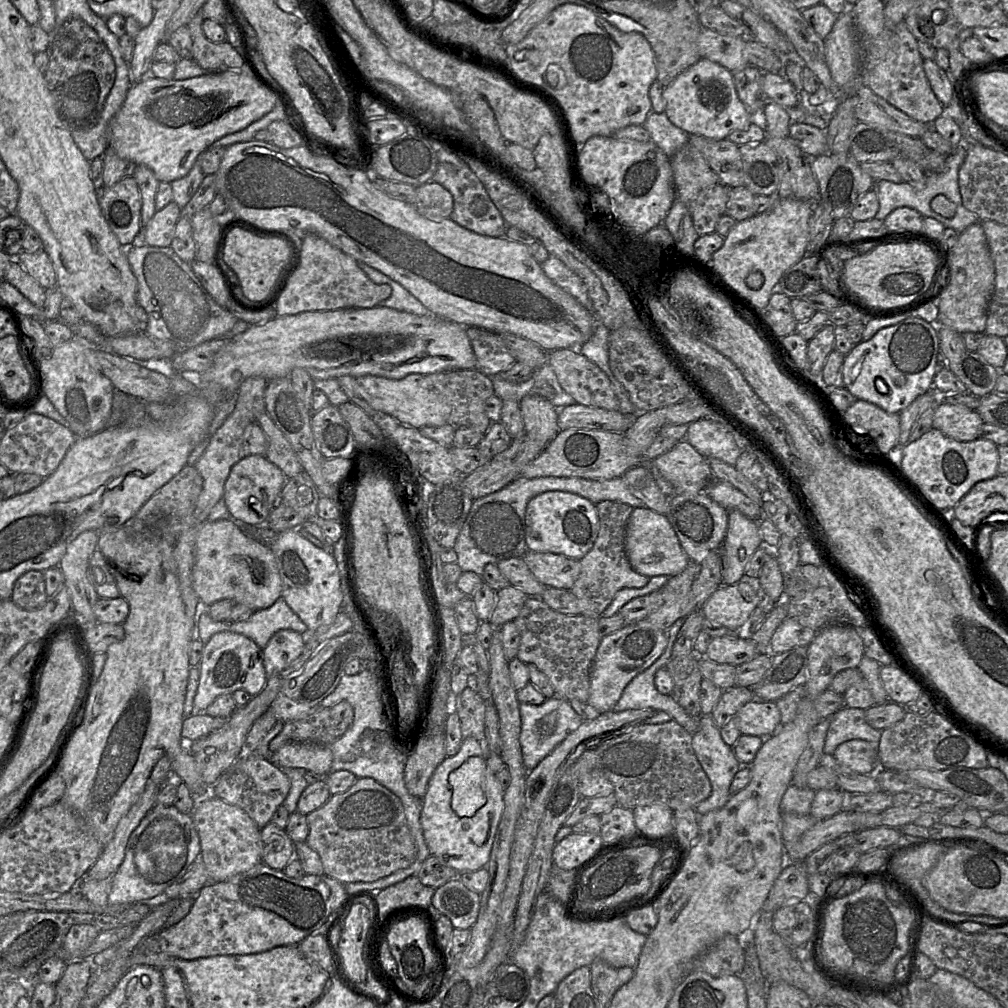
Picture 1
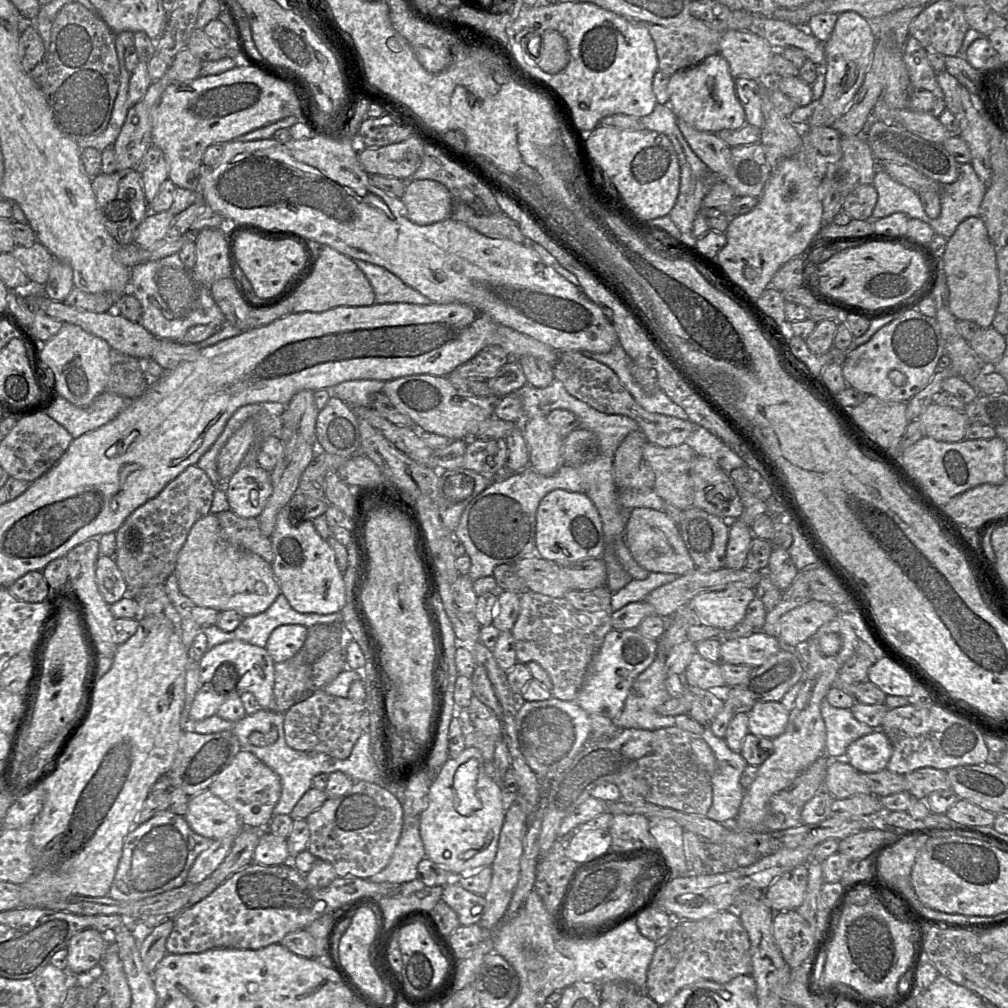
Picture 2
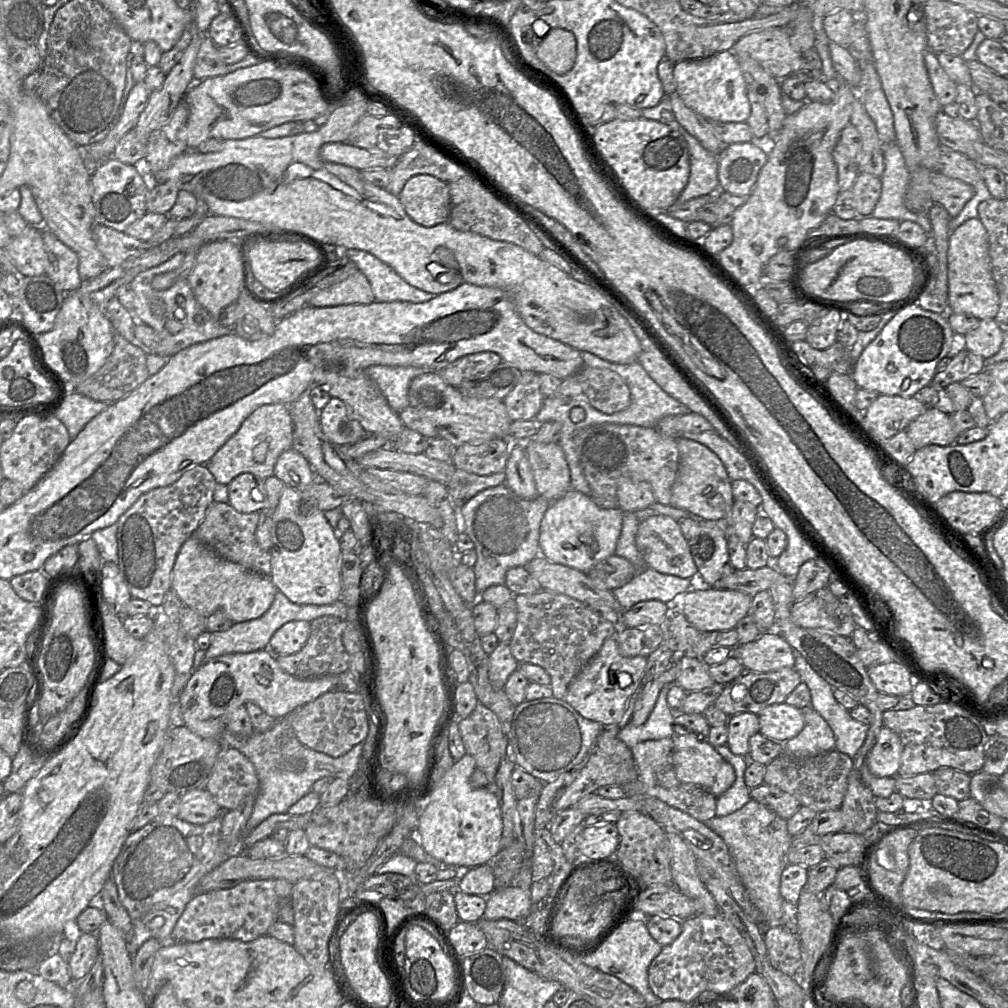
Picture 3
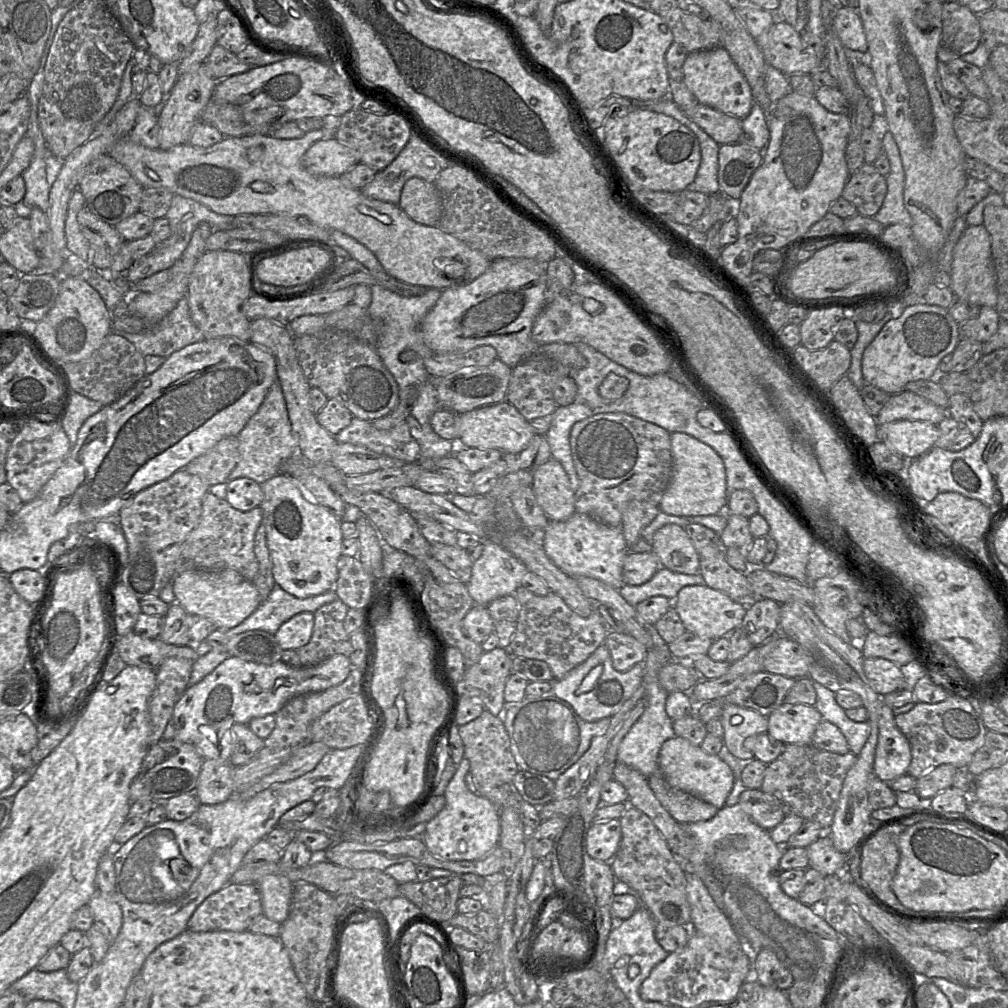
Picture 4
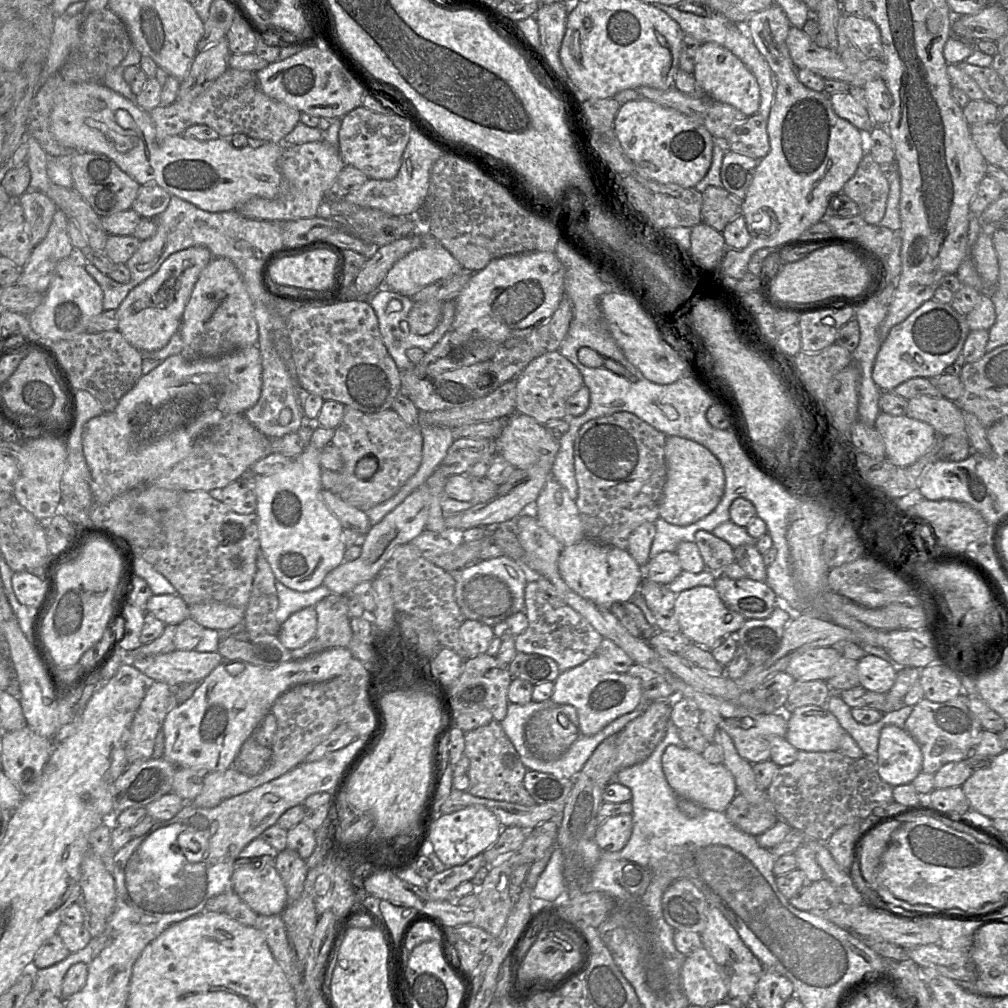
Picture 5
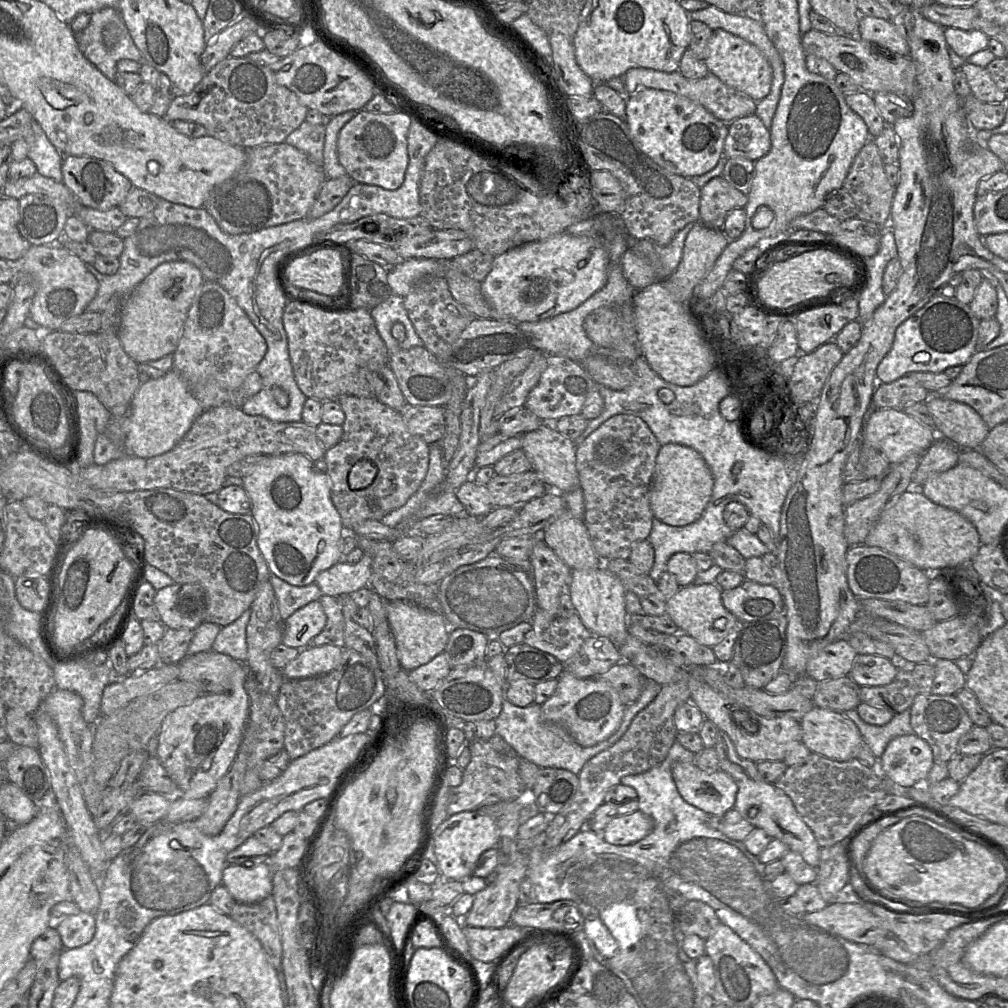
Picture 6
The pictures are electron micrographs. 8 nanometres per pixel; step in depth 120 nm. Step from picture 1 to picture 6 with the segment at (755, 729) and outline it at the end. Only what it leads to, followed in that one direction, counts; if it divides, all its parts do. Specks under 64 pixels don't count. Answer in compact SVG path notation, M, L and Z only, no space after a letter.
M814 706L799 721L801 742L812 752L829 759L844 762L856 758L858 749L864 744L857 726L843 713Z

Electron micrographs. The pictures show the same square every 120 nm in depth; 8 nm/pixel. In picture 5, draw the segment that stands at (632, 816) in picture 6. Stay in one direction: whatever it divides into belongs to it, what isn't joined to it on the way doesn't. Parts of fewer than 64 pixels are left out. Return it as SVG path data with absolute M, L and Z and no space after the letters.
M632 814L610 817L598 825L595 841L601 852L617 852L628 843L633 830Z

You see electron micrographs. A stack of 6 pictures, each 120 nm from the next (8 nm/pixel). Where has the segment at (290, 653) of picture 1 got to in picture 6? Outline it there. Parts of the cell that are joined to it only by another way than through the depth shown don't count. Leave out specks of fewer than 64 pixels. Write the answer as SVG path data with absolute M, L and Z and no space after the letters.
M315 600L296 610L284 623L282 643L303 649L325 627L326 614L320 600Z

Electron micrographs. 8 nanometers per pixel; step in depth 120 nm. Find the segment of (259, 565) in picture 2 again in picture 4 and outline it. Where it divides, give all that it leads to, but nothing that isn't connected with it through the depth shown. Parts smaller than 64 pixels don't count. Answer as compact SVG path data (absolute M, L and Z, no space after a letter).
M233 569L184 571L176 574L172 586L177 603L189 614L210 619L218 629L230 629L239 625L263 602L253 581L245 579Z

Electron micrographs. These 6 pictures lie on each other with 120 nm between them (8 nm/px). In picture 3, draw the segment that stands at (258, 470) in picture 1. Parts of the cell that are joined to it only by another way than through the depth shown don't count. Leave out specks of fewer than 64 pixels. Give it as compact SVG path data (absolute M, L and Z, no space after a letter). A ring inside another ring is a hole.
M242 473L236 476L228 485L229 503L240 513L260 512L266 506L267 491L264 480L251 473ZM257 488L263 500L254 501L252 489Z

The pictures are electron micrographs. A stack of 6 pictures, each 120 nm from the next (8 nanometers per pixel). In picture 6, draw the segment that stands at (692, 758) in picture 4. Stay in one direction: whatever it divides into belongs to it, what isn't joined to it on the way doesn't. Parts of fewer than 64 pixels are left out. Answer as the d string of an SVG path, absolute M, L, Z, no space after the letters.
M678 762L672 767L672 776L682 798L708 815L734 808L737 785L722 770L706 772L694 763Z

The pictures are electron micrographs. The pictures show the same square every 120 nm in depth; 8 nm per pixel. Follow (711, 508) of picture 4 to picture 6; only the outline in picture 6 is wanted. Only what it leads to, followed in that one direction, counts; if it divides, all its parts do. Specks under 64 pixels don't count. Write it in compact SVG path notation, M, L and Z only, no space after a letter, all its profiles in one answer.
M675 443L662 445L650 489L650 508L654 518L671 526L686 526L695 522L707 507L713 486L712 472L696 450Z

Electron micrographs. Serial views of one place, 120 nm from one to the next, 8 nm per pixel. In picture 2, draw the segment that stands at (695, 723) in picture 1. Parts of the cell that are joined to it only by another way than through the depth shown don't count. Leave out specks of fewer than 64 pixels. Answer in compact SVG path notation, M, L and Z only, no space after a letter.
M658 654L630 689L620 715L613 720L619 729L656 730L675 725L674 716L662 716L655 708L672 697L666 690L665 654Z

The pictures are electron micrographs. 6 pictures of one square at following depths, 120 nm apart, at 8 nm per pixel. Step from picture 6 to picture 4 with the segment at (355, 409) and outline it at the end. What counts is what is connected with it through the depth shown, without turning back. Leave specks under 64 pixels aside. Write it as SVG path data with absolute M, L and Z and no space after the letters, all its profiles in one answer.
M353 417L350 424L334 437L338 443L363 445L406 463L416 462L421 449L419 442L410 434L406 421L391 429L380 430L371 421Z

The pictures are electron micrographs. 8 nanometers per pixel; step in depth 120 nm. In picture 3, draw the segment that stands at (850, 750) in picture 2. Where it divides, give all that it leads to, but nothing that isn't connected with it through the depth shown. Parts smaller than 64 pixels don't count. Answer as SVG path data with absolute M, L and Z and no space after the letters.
M882 726L876 743L867 756L867 766L877 777L895 777L900 766L902 745L899 736Z

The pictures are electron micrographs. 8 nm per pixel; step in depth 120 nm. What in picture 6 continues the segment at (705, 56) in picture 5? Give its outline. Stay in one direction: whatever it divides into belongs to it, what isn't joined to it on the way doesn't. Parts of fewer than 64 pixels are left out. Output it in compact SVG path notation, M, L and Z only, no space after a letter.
M725 30L713 31L708 41L705 64L709 73L717 76L727 86L747 94L756 102L770 92L772 68L765 55L755 45Z

